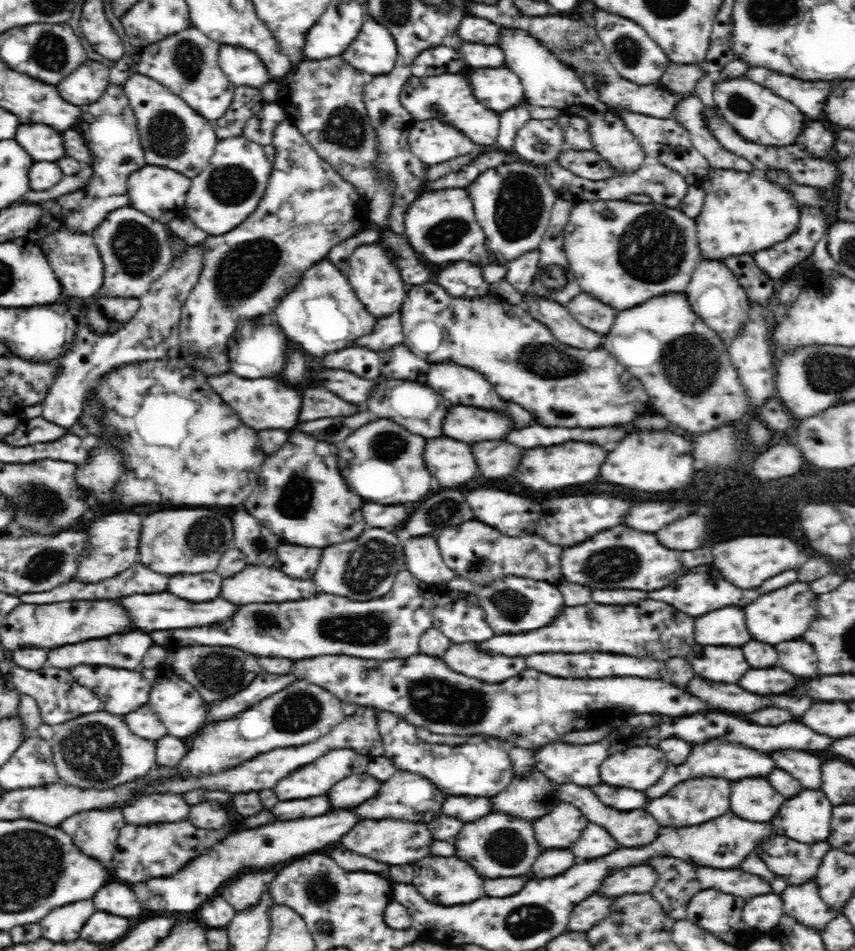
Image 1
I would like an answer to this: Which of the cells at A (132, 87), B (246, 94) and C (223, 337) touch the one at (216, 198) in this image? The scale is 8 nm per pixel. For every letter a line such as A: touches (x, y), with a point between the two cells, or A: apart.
A: touches (208, 160)
B: touches (231, 137)
C: touches (253, 210)

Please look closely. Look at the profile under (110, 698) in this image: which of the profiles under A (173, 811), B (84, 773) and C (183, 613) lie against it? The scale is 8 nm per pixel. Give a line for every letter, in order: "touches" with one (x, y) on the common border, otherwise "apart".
A: apart
B: touches (112, 713)
C: apart

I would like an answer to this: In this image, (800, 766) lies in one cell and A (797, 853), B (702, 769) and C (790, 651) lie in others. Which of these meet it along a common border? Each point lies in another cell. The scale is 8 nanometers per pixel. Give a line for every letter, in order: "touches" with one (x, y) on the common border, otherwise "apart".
A: apart
B: touches (774, 761)
C: apart

